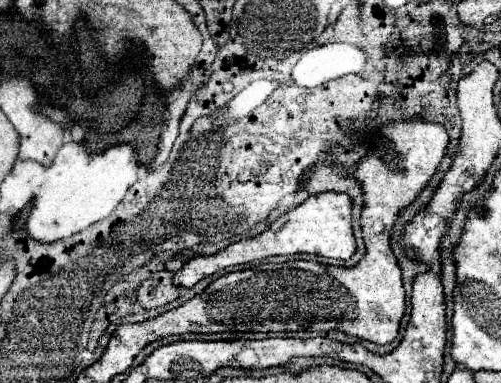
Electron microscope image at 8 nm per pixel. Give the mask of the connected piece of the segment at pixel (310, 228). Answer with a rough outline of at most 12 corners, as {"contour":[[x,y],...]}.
{"contour":[[346,193],[310,195],[260,235],[192,257],[172,283],[270,255],[350,259]]}

